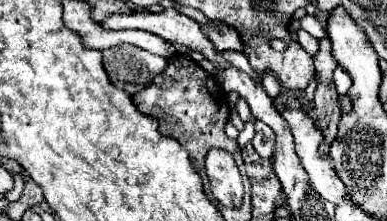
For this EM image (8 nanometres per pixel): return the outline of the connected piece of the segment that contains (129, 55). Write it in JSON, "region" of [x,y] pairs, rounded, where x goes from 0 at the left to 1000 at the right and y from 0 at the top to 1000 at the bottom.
{"region":[[[328,204],[302,222],[271,222],[266,294],[287,376],[344,430],[426,312],[426,267]]]}

